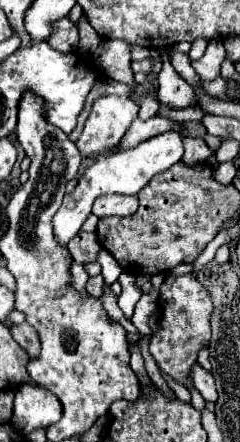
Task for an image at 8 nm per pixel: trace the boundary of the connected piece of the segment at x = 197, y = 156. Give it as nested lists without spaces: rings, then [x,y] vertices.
[[[184,136],[184,156],[182,162],[188,166],[196,166],[206,162],[208,156],[212,156],[214,152],[204,144],[202,138],[192,138],[192,136]]]

